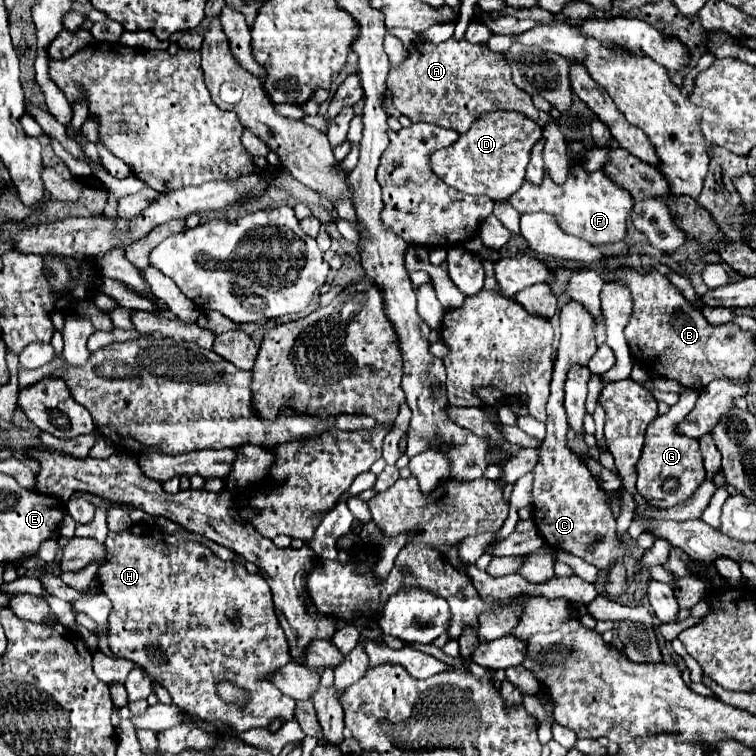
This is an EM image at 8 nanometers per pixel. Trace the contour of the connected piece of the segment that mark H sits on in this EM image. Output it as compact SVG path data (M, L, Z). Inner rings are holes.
M132 524L120 534L110 532L104 544L108 562L98 570L98 578L106 596L112 600L108 646L114 656L144 668L154 682L170 692L174 704L184 714L196 714L210 722L220 720L236 734L250 728L268 728L276 718L284 722L294 718L296 700L284 696L270 682L270 676L292 658L286 636L276 620L272 592L260 574L248 574L244 566L216 558L204 544L176 540L150 524ZM220 682L230 682L240 688L246 698L244 706L220 700Z

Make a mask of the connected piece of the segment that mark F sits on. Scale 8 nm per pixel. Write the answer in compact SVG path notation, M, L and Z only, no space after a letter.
M574 158L574 162L568 168L568 178L564 184L556 184L548 172L544 172L542 184L532 184L524 180L522 188L516 192L516 196L508 198L508 202L520 212L548 212L556 218L562 232L578 236L592 246L602 246L608 242L620 242L626 236L626 222L628 214L634 206L634 200L624 188L620 188L606 172L596 170L588 172L582 166L582 158Z

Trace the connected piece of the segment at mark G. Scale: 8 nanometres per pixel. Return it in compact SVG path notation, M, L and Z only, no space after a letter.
M684 390L680 394L680 402L670 406L666 414L656 416L652 424L646 430L644 438L644 448L640 454L640 460L636 462L638 470L638 492L656 508L670 508L676 504L686 502L706 480L706 470L702 464L702 454L700 454L700 444L698 440L692 440L684 434L676 434L676 424L680 424L688 412L694 408L698 400L696 390Z

